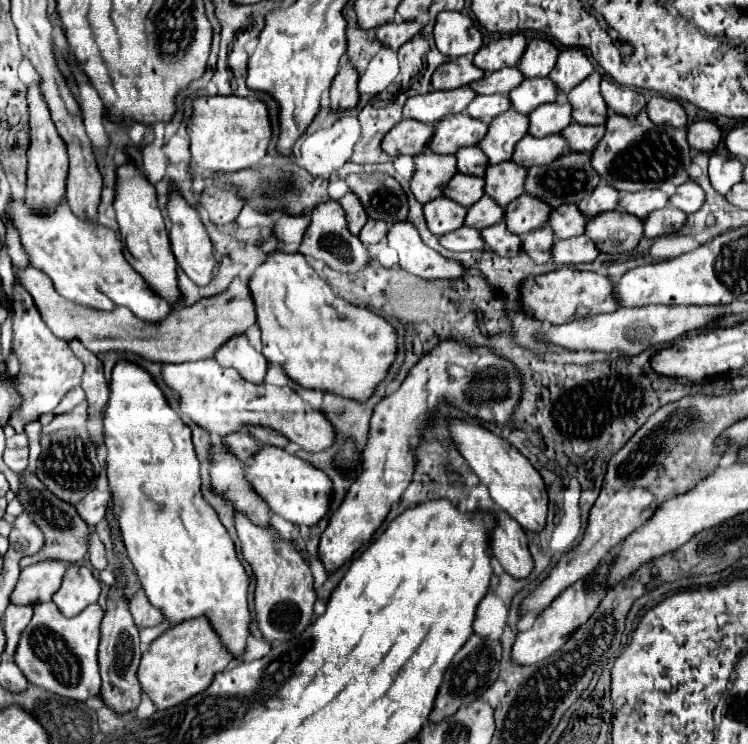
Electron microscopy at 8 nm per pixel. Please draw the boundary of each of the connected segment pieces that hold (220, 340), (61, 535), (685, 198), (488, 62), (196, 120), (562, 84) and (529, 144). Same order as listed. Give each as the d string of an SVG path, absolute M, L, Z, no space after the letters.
M34 266L20 268L20 272L14 272L32 294L34 304L48 324L48 328L64 338L66 342L80 340L84 348L90 352L108 352L108 350L118 350L118 352L132 352L138 354L146 360L152 362L166 362L166 364L180 364L180 362L196 362L196 360L206 360L214 358L216 348L220 344L226 344L230 336L234 334L244 334L248 328L256 326L256 310L252 308L252 294L248 292L248 280L242 280L236 276L230 286L214 296L202 298L192 306L182 306L180 310L172 310L168 320L160 320L160 324L148 324L140 320L138 316L132 316L128 308L114 308L112 312L102 312L102 310L90 310L90 308L78 308L70 302L66 302L56 288L52 288L52 280Z
M20 474L20 482L22 482L22 492L18 498L46 536L44 548L34 556L22 558L20 566L26 568L26 566L30 566L34 562L42 562L42 560L60 560L60 562L68 562L68 564L80 562L88 552L88 534L92 534L92 528L78 516L78 512L72 504L64 504L56 494L48 492L48 488L38 480L38 476L28 474L22 480L22 474Z
M686 182L682 186L678 186L676 194L670 198L670 204L674 208L680 208L686 214L694 214L698 212L706 202L706 194L700 188L700 184L696 182Z
M524 34L504 36L496 42L482 46L474 56L474 64L486 72L494 72L504 66L516 66L520 62L520 56L524 54L524 48L526 48Z
M204 96L194 102L192 124L188 126L190 134L190 152L192 164L190 172L196 172L200 178L210 180L214 172L236 172L258 164L268 154L268 144L272 140L272 124L268 106L262 100L246 100L240 96Z
M566 48L560 52L556 68L550 72L550 78L560 92L568 92L574 86L578 86L586 76L590 76L592 70L594 66L582 50Z
M552 134L544 138L534 138L534 136L524 136L514 150L512 160L524 168L532 166L544 166L552 164L552 160L558 160L560 156L566 156L572 152L568 148L568 142L564 140L562 134Z

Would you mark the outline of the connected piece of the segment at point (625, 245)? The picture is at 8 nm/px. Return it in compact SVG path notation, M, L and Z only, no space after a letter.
M612 210L590 218L586 234L594 240L600 252L630 252L644 238L644 224L640 218L628 216L628 212Z

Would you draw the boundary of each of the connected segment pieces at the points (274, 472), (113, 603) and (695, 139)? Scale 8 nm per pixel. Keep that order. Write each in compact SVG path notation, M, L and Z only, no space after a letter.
M264 446L246 466L246 478L254 486L254 490L266 500L272 512L292 524L316 526L330 510L332 480L326 476L326 472L294 454L288 454L282 448Z
M120 580L110 588L108 594L108 610L102 620L102 638L100 638L100 652L98 652L98 662L100 662L100 676L102 676L102 690L100 696L106 706L114 708L116 712L128 712L134 710L140 704L140 682L138 682L138 666L140 666L140 638L138 638L138 628L134 626L134 620L128 612L126 598L122 594L124 586L120 586Z
M700 120L688 126L688 142L702 152L714 152L722 142L722 130L708 120Z

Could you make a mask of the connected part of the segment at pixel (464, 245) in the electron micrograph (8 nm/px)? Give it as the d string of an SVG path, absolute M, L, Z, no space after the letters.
M458 228L456 232L450 232L448 236L440 236L440 244L448 250L484 250L484 238L480 236L480 232L476 232L476 228Z

